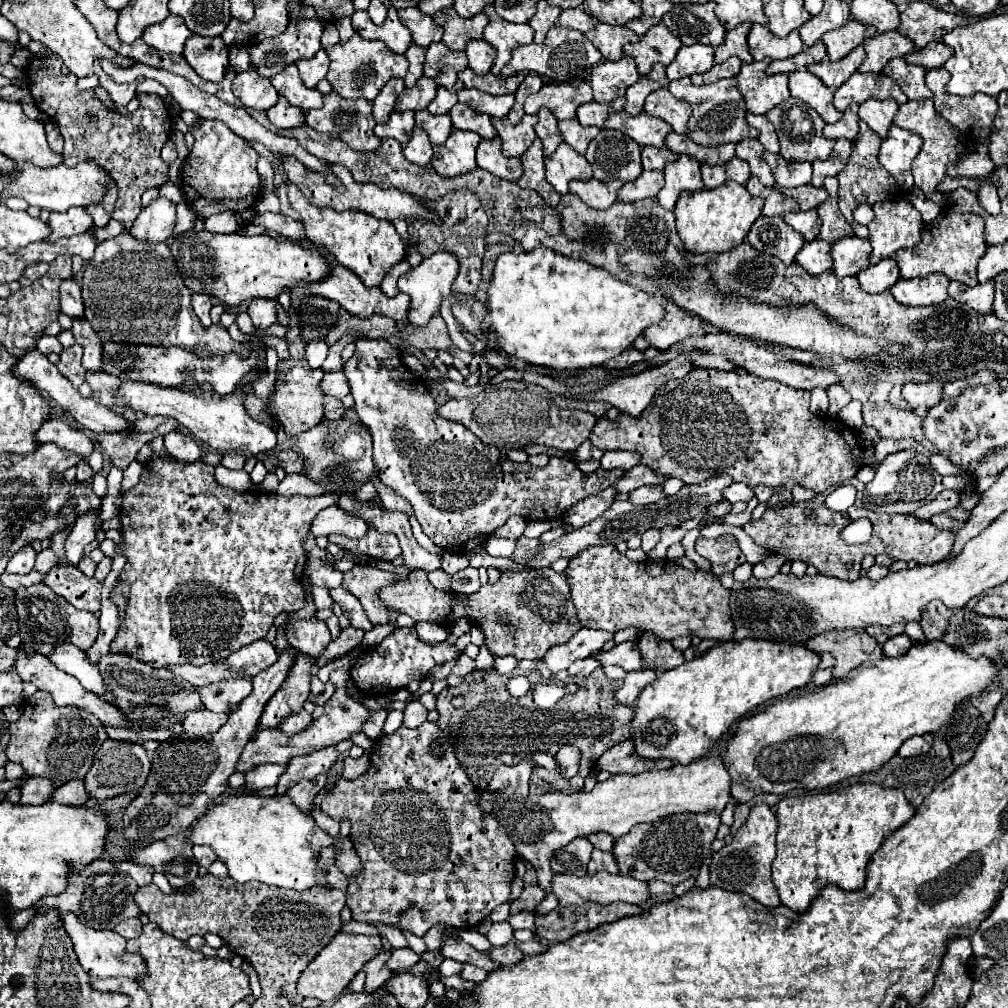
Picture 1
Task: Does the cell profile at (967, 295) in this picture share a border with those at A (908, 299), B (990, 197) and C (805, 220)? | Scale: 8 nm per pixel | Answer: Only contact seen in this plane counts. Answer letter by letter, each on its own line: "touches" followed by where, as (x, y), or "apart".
A: touches (947, 289)
B: apart
C: apart

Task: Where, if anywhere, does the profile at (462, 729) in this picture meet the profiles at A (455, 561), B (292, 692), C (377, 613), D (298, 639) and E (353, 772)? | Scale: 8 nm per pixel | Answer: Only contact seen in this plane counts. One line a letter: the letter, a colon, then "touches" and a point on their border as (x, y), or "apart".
A: apart
B: apart
C: apart
D: apart
E: apart

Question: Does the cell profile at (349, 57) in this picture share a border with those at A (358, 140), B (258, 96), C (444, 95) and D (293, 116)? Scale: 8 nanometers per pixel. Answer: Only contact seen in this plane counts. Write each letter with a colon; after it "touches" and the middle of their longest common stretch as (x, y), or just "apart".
A: touches (351, 98)
B: apart
C: apart
D: apart

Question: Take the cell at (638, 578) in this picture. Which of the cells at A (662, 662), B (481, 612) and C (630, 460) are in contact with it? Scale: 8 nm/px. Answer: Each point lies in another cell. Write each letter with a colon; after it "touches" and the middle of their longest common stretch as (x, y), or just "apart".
A: touches (658, 636)
B: touches (571, 600)
C: apart

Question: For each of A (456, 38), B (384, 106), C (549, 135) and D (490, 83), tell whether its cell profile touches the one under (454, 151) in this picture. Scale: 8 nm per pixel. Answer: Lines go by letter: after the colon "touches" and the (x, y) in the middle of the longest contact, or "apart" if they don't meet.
A: apart
B: apart
C: apart
D: apart

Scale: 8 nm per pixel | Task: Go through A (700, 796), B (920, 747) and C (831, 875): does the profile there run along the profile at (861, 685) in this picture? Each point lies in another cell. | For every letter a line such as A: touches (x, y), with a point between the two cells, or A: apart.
A: touches (727, 773)
B: touches (908, 739)
C: touches (791, 793)

